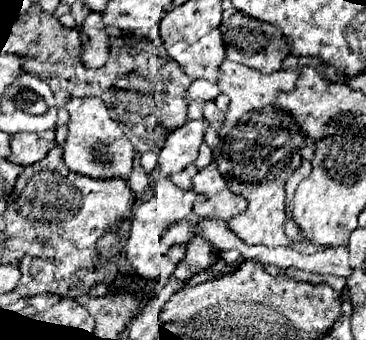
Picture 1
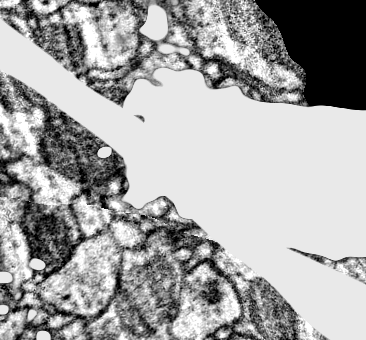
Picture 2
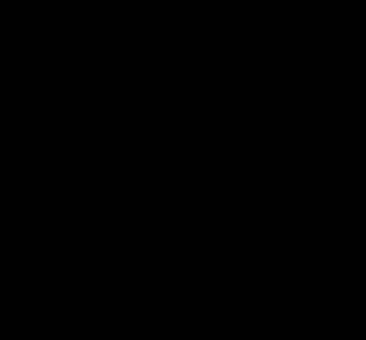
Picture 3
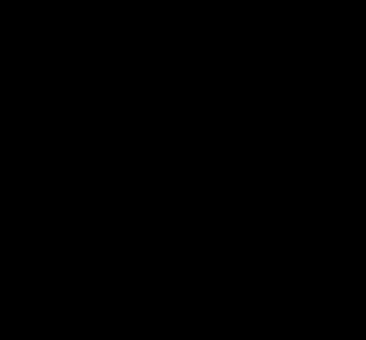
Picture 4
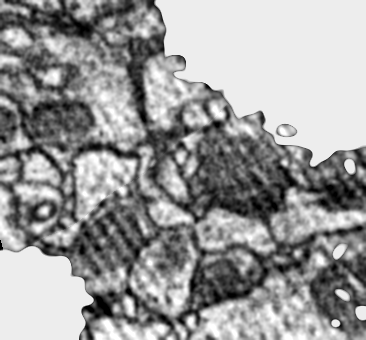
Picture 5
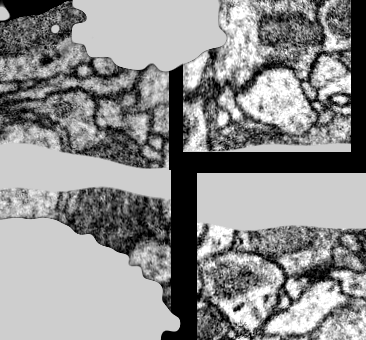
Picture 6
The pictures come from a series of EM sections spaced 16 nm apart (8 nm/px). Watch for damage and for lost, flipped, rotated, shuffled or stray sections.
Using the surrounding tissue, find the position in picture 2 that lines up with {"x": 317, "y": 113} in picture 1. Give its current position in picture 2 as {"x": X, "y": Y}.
{"x": 25, "y": 124}

